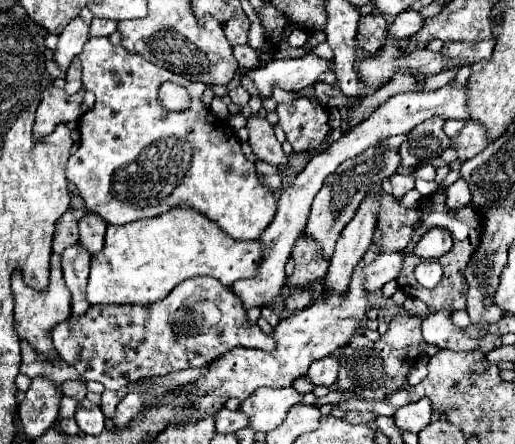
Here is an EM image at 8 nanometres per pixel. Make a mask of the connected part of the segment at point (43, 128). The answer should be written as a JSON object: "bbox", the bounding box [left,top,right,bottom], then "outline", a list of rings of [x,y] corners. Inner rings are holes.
{"bbox":[34,78,84,140],"outline":[[[56,78],[52,82],[52,88],[46,90],[46,96],[42,98],[38,112],[36,112],[36,122],[34,122],[34,140],[44,138],[50,134],[58,122],[76,122],[82,116],[82,98],[84,98],[84,88],[72,96],[66,94],[64,90],[64,80]]]}

